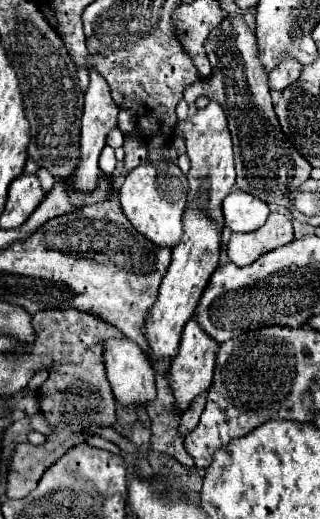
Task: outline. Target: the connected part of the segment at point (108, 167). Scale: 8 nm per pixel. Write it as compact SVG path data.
M106 146L106 148L102 150L102 154L100 154L100 170L102 170L104 176L110 176L112 170L114 170L114 166L116 166L114 150L112 150L110 146Z

